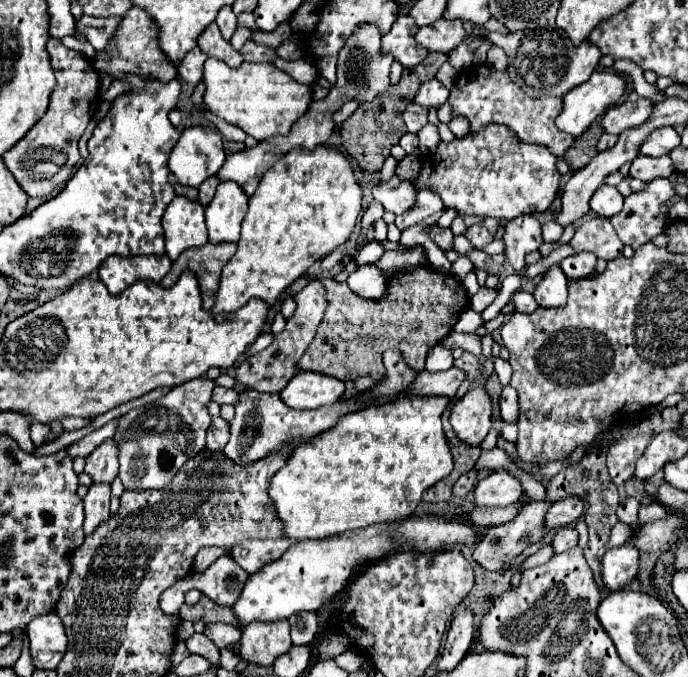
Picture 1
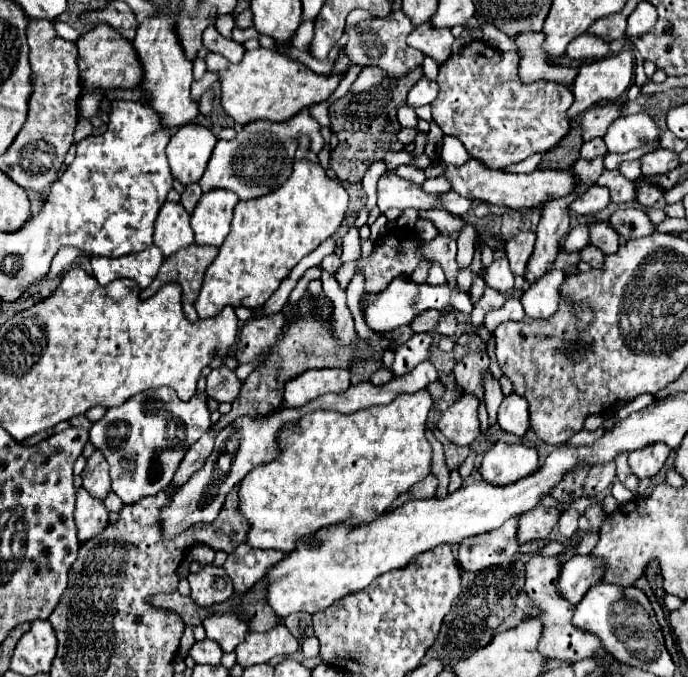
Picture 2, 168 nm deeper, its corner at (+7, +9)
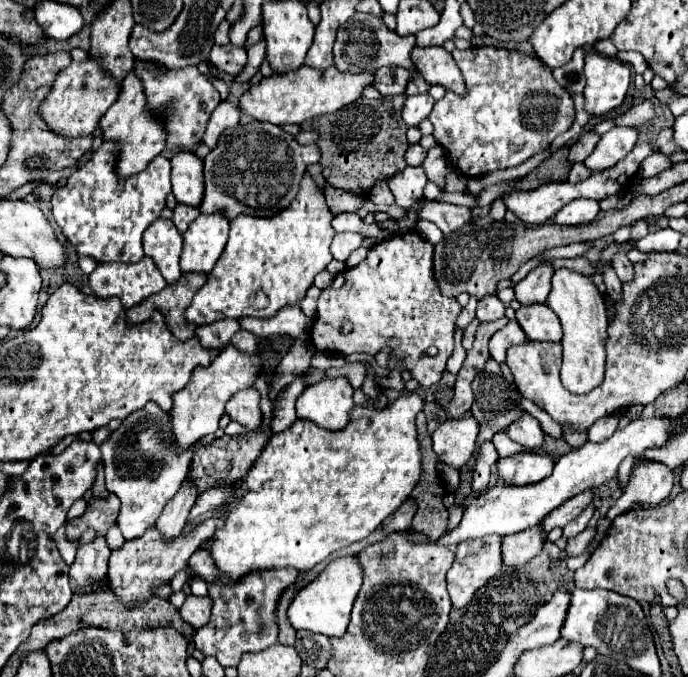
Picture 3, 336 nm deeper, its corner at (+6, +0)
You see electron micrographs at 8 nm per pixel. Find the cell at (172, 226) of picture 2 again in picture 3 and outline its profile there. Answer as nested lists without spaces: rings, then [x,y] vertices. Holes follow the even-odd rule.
[[[158,218],[144,232],[144,254],[154,260],[158,270],[162,272],[168,284],[176,282],[182,276],[180,270],[180,254],[182,254],[182,234],[174,228],[172,220]]]

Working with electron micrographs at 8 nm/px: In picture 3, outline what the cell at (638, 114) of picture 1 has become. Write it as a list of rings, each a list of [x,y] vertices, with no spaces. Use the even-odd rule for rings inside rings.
[[[594,130],[582,134],[578,138],[578,142],[572,144],[572,148],[570,148],[570,162],[584,162],[596,148],[598,140],[600,140],[600,134],[596,134]]]

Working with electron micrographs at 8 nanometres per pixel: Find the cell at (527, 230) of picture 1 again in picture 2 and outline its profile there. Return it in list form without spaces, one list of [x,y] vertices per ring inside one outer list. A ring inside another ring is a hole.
[[[507,257],[501,259],[501,261],[493,261],[487,271],[485,271],[485,285],[495,289],[495,291],[509,291],[513,289],[513,275],[509,271],[509,261]]]

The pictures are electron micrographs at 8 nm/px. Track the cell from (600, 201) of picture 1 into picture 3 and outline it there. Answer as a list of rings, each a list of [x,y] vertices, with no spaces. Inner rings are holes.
[[[574,200],[574,202],[566,204],[566,208],[562,208],[562,212],[558,212],[558,216],[554,216],[554,222],[556,224],[586,224],[586,222],[594,220],[598,212],[600,212],[598,202]]]

